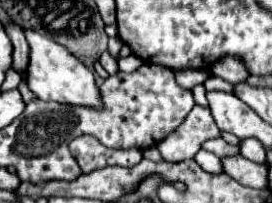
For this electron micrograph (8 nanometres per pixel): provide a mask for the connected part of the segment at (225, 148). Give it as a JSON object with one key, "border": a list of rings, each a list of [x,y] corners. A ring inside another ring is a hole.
{"border":[[[211,138],[211,140],[205,140],[205,142],[203,142],[203,150],[209,150],[209,152],[217,154],[219,158],[239,154],[239,148],[233,146],[233,144],[227,144],[223,138]]]}

